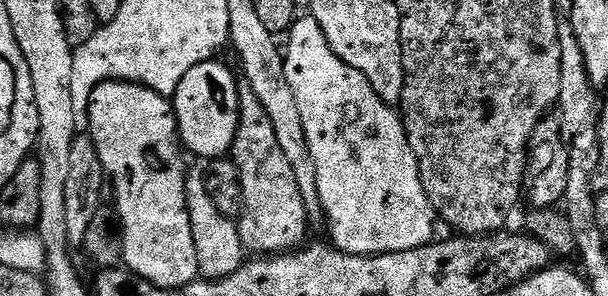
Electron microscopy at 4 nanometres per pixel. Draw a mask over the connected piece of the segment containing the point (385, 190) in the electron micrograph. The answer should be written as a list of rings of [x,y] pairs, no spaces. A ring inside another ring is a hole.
[[[299,16],[285,41],[284,56],[288,83],[292,86],[292,95],[296,95],[296,108],[300,110],[300,119],[304,122],[304,135],[308,139],[308,151],[312,155],[312,163],[316,163],[316,187],[320,191],[324,225],[325,228],[330,228],[331,238],[329,237],[329,240],[334,248],[339,249],[342,253],[373,257],[376,253],[395,253],[429,245],[436,237],[436,233],[434,233],[436,214],[422,186],[416,155],[406,138],[406,126],[402,124],[399,110],[393,105],[384,104],[380,95],[376,95],[376,91],[372,91],[372,83],[368,83],[368,79],[364,79],[364,75],[360,75],[360,71],[356,71],[356,67],[348,67],[348,63],[344,63],[344,59],[340,59],[340,55],[336,55],[336,51],[332,51],[332,47],[328,47],[328,39],[324,39],[324,31],[320,31],[320,23],[316,23],[314,17]]]

